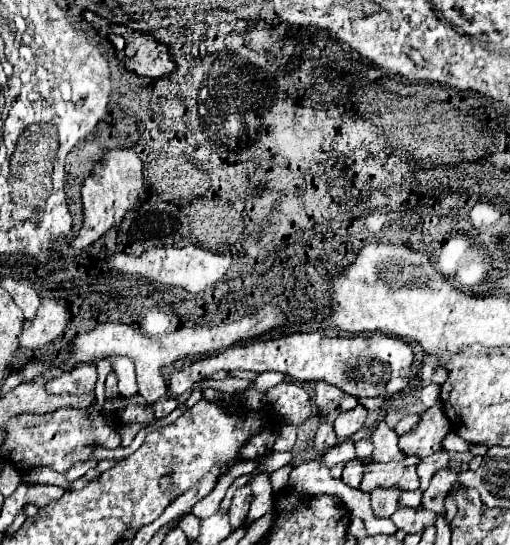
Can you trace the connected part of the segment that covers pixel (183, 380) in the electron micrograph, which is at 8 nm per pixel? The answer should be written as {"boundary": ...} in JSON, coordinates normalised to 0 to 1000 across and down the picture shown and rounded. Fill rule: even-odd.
{"boundary":[[[580,609],[533,624],[502,624],[475,635],[455,635],[420,653],[392,657],[380,668],[341,679],[333,686],[333,716],[341,727],[365,719],[392,694],[416,690],[427,679],[494,679],[494,683],[553,683],[576,701],[643,701],[663,708],[678,723],[698,730],[737,730],[737,727],[773,727],[788,723],[808,697],[812,650],[808,635],[769,617],[635,617],[627,609]]]}

